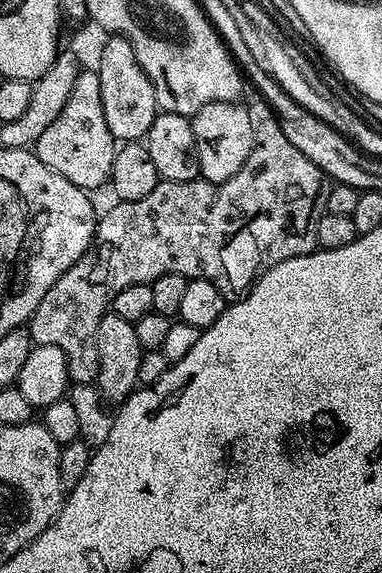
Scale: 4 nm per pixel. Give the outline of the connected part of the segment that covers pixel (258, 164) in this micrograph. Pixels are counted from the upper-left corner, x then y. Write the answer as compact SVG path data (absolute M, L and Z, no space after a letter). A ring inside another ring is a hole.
M266 111L266 113L256 112L253 120L255 122L253 151L249 151L249 159L245 159L245 163L241 163L241 171L237 171L237 175L233 175L221 183L213 183L202 179L194 181L165 181L161 179L157 183L157 187L153 187L153 191L149 191L149 195L145 195L145 199L118 200L112 210L98 218L95 227L95 240L91 248L85 251L85 255L81 255L81 259L77 259L77 263L73 263L73 267L69 267L69 271L65 271L65 275L61 275L61 279L57 279L57 283L53 283L53 287L49 287L49 291L45 291L45 299L41 299L41 303L37 303L37 311L33 311L29 322L31 340L35 345L57 347L57 351L61 351L61 355L65 355L67 375L74 384L76 381L79 385L94 386L98 382L99 356L97 355L97 343L95 342L97 339L97 323L101 323L103 316L109 312L113 299L117 299L117 294L120 291L125 291L125 287L150 285L151 282L161 279L161 275L181 275L188 279L205 279L209 283L213 283L213 287L217 287L217 291L221 291L221 295L230 303L246 297L251 292L255 282L264 273L267 273L273 267L277 267L277 263L285 263L294 257L315 252L317 248L317 223L323 218L323 214L327 212L327 192L331 190L332 182L323 173L322 169L317 167L316 163L307 159L297 147L285 139L285 134L275 113L271 111Z

